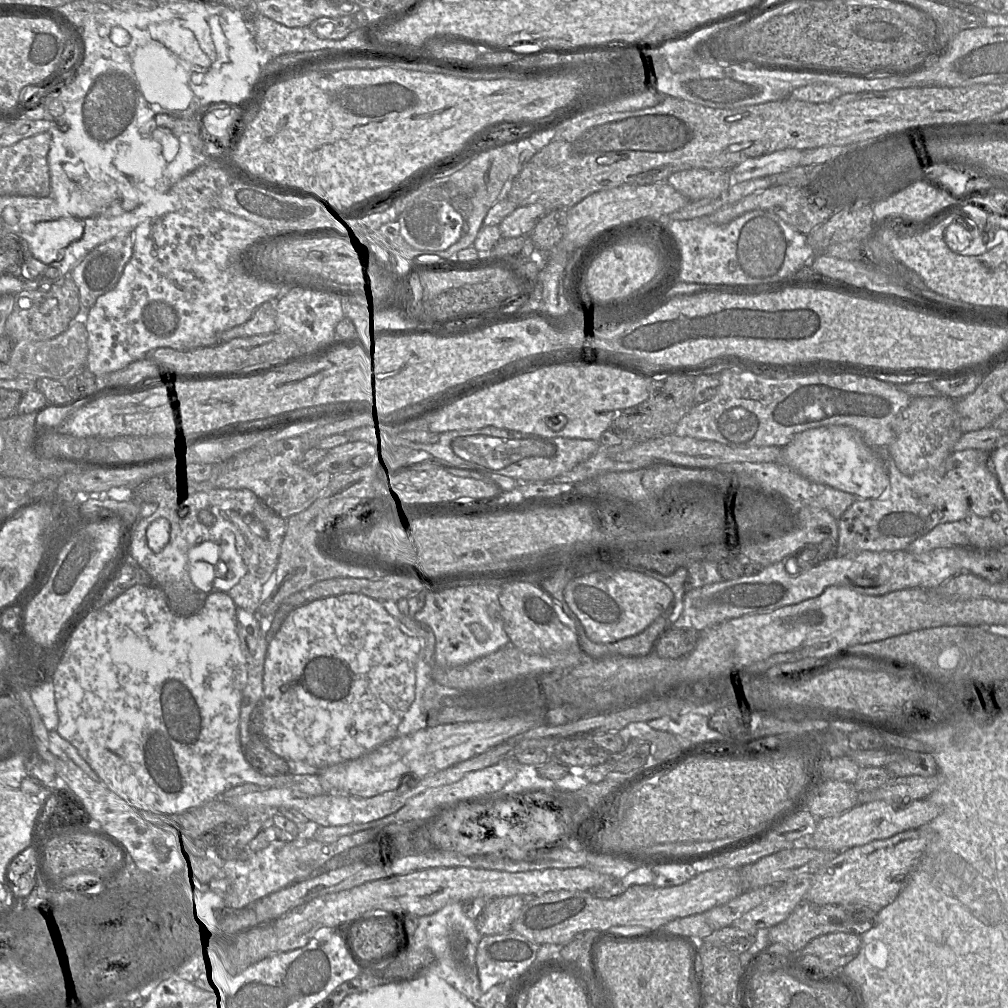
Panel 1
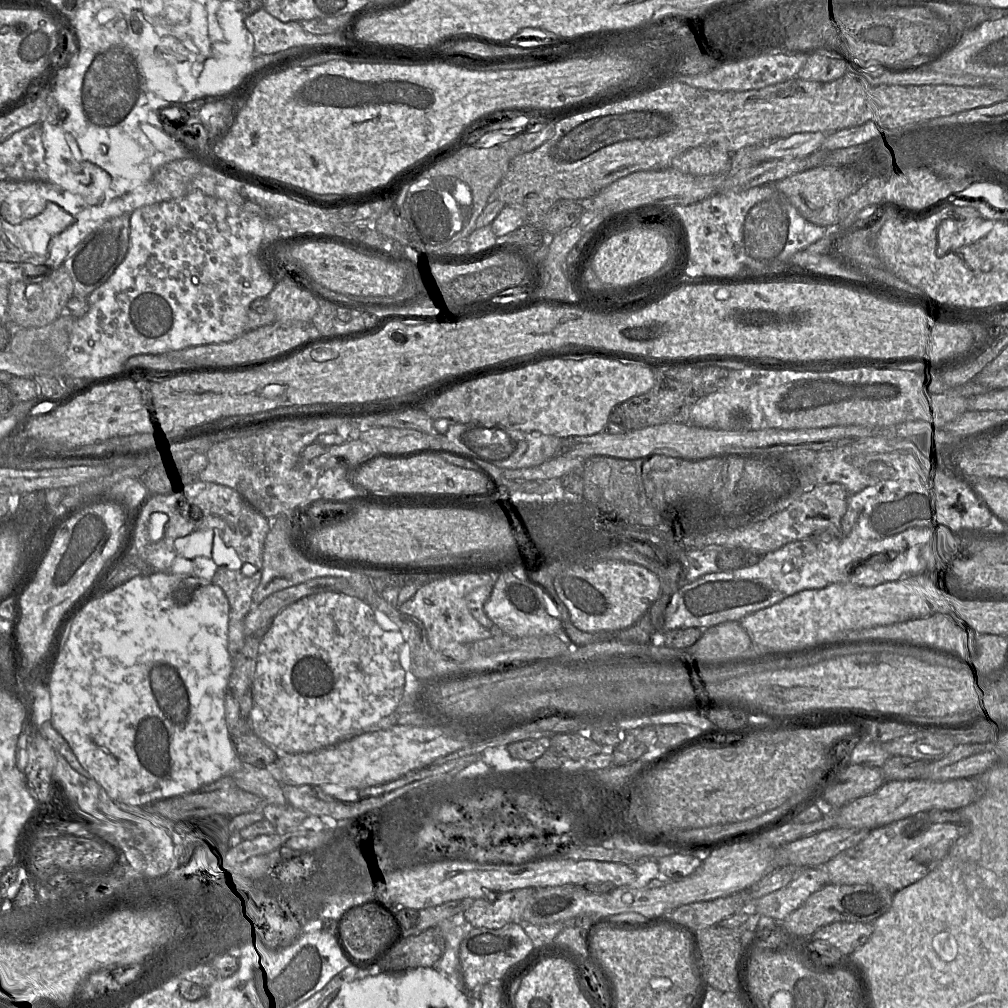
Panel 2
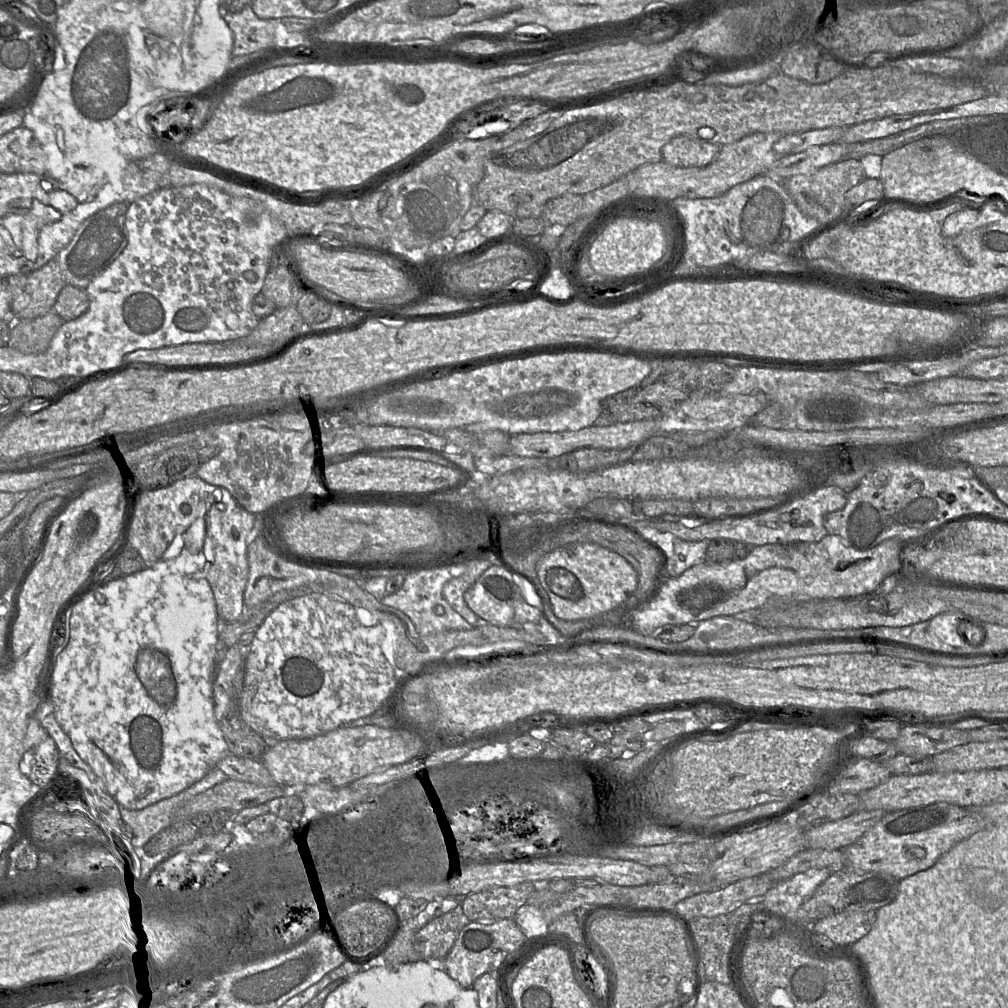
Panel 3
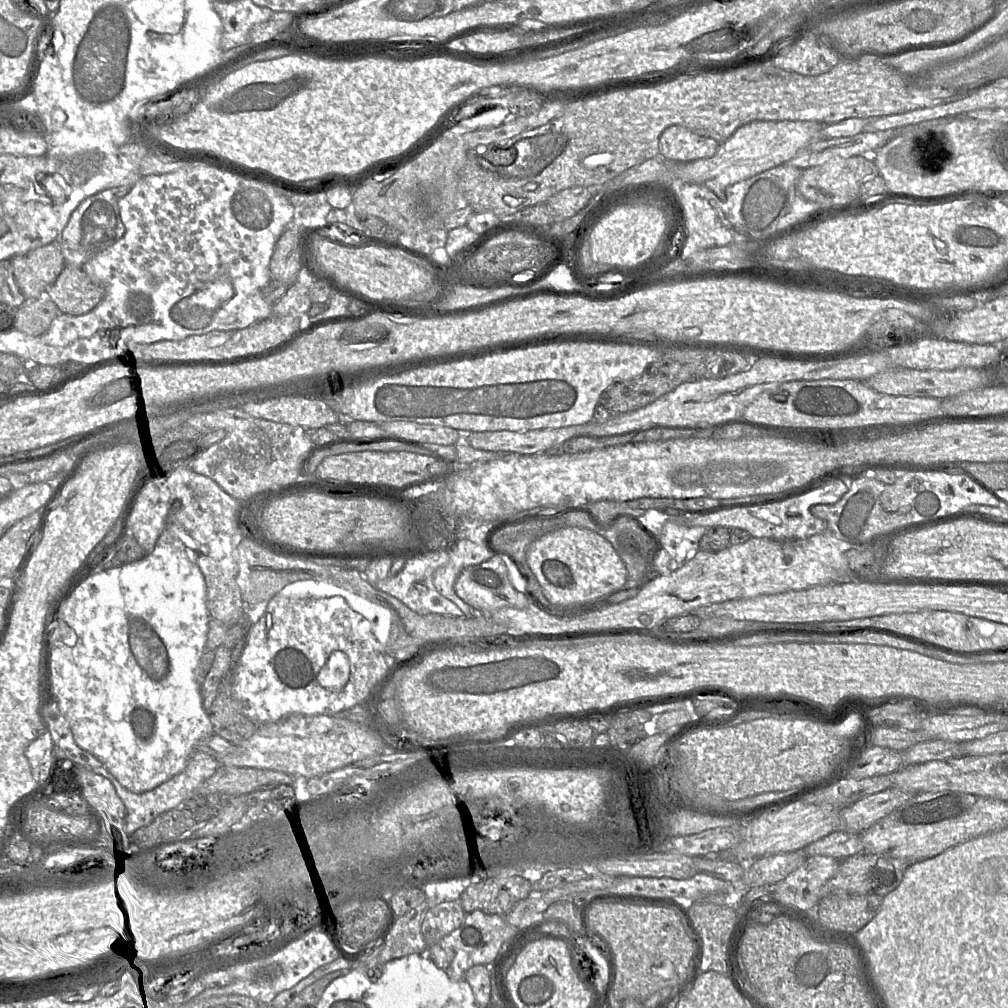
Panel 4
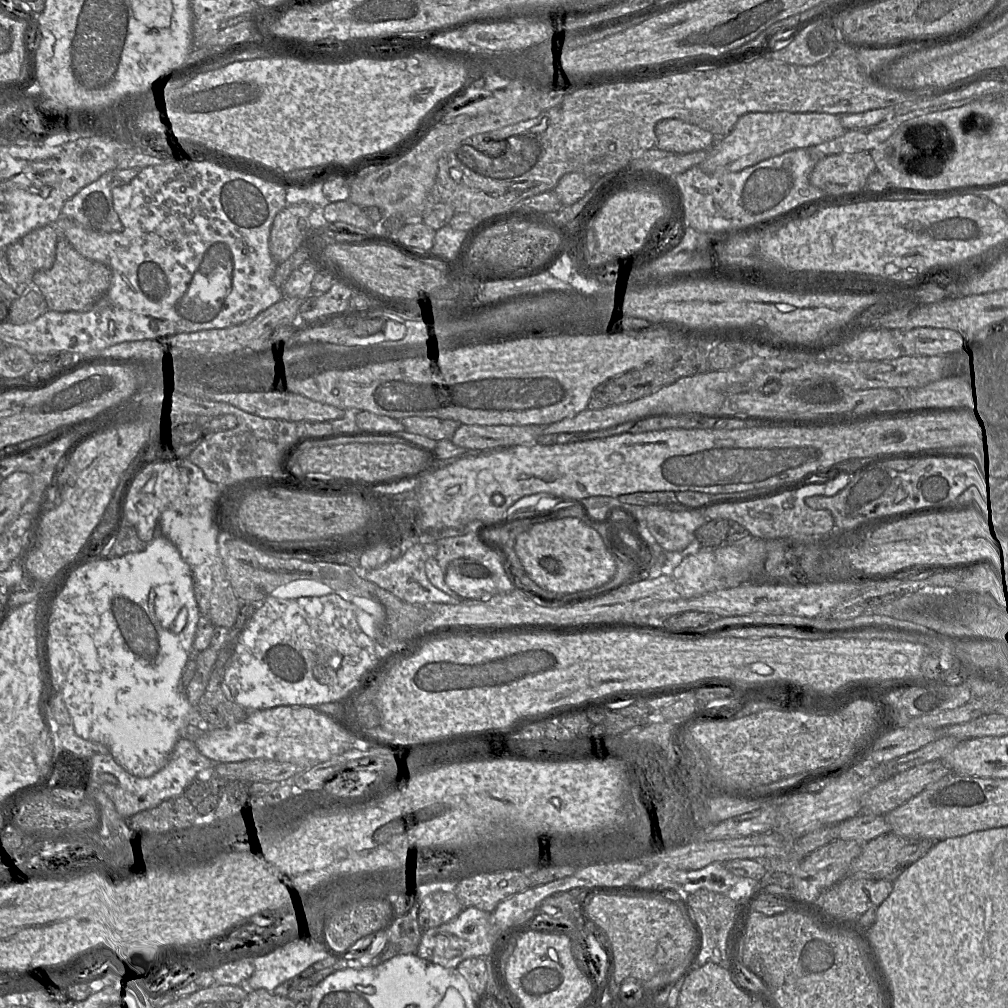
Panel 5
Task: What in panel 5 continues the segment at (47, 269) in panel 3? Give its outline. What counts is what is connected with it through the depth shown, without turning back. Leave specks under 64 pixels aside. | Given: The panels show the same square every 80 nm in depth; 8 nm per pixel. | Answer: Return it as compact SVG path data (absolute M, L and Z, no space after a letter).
M46 225L11 243L5 250L15 276L29 287L33 286L33 275L52 267L57 241L56 226Z

